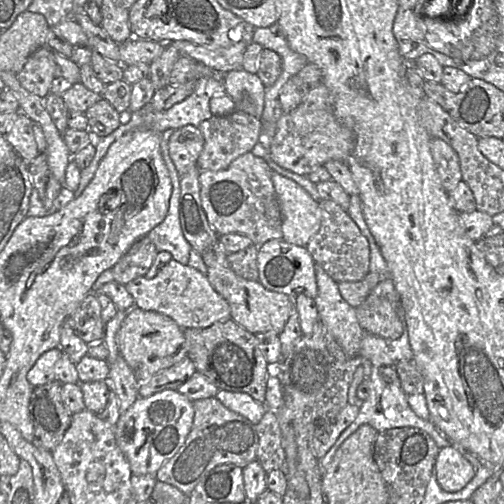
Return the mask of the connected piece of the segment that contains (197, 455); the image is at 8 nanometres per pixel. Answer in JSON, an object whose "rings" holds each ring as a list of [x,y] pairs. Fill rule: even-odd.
{"rings":[[[216,397],[192,401],[194,420],[192,429],[179,451],[156,472],[157,481],[169,484],[189,496],[196,485],[215,467],[234,464],[246,467],[257,460],[259,438],[256,425],[233,412]]]}

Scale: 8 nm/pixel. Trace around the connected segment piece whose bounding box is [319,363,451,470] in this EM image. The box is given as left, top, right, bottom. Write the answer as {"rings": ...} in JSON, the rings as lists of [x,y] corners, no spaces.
{"rings":[[[372,364],[372,370],[369,377],[370,380],[370,393],[366,400],[360,402],[357,398],[357,388],[358,386],[349,386],[348,390],[348,403],[359,405],[359,413],[356,419],[340,434],[333,446],[328,450],[328,452],[319,458],[319,464],[322,470],[326,469],[334,454],[340,445],[353,434],[362,424],[369,424],[377,431],[382,432],[390,428],[398,427],[415,427],[427,432],[439,446],[443,448],[451,444],[451,442],[440,432],[440,430],[434,425],[431,420],[425,420],[416,415],[416,413],[411,409],[407,402],[407,394],[403,391],[400,379],[393,380],[391,383],[385,382],[380,373],[379,368],[383,366],[382,364]]]}

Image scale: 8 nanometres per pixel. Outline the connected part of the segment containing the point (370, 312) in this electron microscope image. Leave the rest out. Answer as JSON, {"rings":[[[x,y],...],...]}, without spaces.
{"rings":[[[370,293],[355,309],[358,322],[366,332],[392,340],[402,335],[403,324],[387,298]]]}

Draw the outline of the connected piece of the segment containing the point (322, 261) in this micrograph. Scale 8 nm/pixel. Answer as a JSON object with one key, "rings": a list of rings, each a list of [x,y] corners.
{"rings":[[[319,200],[321,225],[306,245],[313,260],[336,282],[361,281],[369,272],[370,248],[357,224],[339,204],[332,200]]]}

